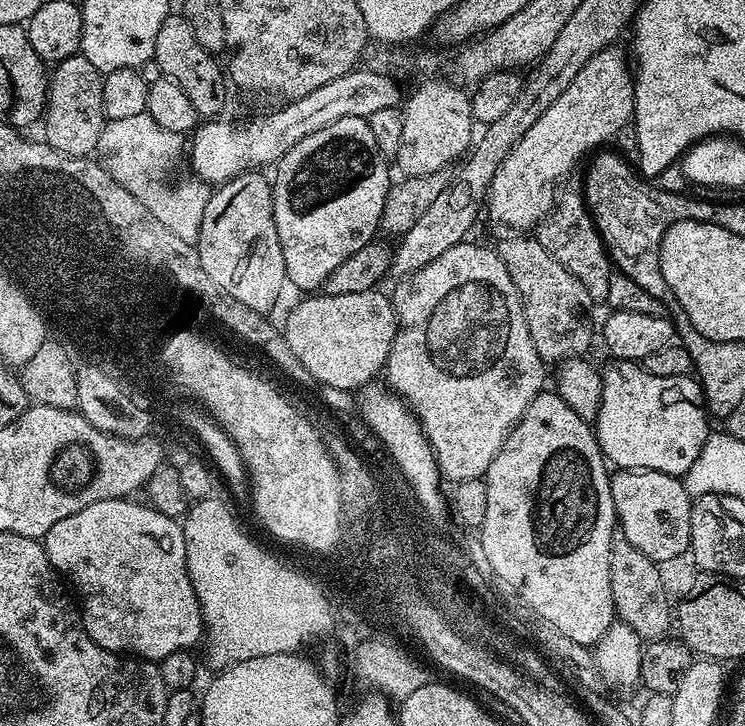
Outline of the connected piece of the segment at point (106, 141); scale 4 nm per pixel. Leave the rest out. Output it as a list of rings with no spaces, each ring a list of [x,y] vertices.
[[[145,111],[133,117],[108,120],[99,136],[96,156],[116,180],[132,190],[134,196],[151,205],[154,217],[163,228],[180,240],[195,244],[212,190],[205,181],[194,178],[179,188],[166,184],[165,177],[182,150],[182,140],[181,133],[166,130]]]

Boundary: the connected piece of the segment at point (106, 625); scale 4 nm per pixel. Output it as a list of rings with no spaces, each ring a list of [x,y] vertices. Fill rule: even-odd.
[[[125,498],[123,500],[94,502],[94,506],[86,506],[82,510],[78,510],[78,514],[70,514],[70,518],[62,518],[62,522],[54,522],[54,526],[50,526],[50,530],[42,538],[42,543],[53,568],[56,569],[57,573],[67,577],[70,584],[70,579],[72,579],[73,585],[71,584],[71,587],[73,589],[76,587],[80,591],[80,596],[84,599],[84,608],[82,604],[82,619],[85,628],[87,628],[89,634],[92,636],[92,640],[98,642],[98,646],[102,646],[111,652],[117,654],[132,652],[128,654],[136,658],[158,662],[162,658],[166,658],[166,654],[195,649],[195,644],[199,640],[201,643],[206,629],[204,626],[204,616],[200,613],[200,603],[194,594],[194,586],[190,582],[190,574],[186,566],[186,538],[184,537],[181,521],[160,513],[158,509],[149,506],[147,503],[135,504],[134,501],[135,499]]]

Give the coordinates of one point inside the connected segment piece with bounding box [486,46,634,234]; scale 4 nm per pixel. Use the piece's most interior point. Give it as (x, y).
(599, 103)

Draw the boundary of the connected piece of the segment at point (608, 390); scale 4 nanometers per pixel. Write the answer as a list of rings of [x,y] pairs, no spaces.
[[[631,360],[612,362],[608,369],[603,369],[602,377],[602,406],[594,421],[600,451],[613,465],[616,463],[615,467],[620,470],[645,468],[683,477],[702,453],[703,444],[707,442],[710,433],[710,416],[699,383],[692,376],[662,378],[658,374],[650,374],[639,363]]]

